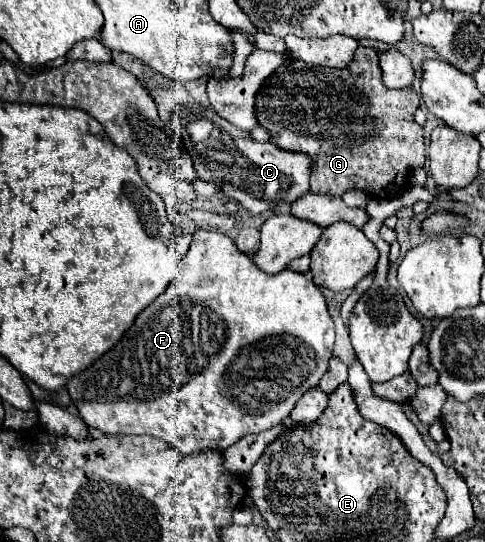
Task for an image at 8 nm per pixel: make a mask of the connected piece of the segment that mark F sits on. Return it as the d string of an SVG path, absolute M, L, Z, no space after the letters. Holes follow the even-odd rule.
M196 231L190 251L182 259L182 271L178 277L170 283L170 287L152 303L148 305L134 321L134 325L124 333L120 343L112 347L106 355L102 355L90 369L84 373L76 375L68 383L68 393L84 417L84 421L102 431L102 433L126 433L126 435L152 435L158 439L164 439L168 445L178 449L184 457L188 455L198 455L202 451L224 451L230 445L234 445L238 439L242 439L248 433L262 433L268 431L276 425L280 425L286 417L290 417L290 411L294 409L296 401L304 395L306 389L314 387L320 377L328 371L328 361L332 359L332 347L334 347L334 323L328 313L324 295L314 281L310 281L308 275L304 273L294 273L290 269L284 269L276 275L270 275L262 269L256 267L254 259L234 245L230 237L218 231ZM284 339L294 339L294 349L284 341Z

